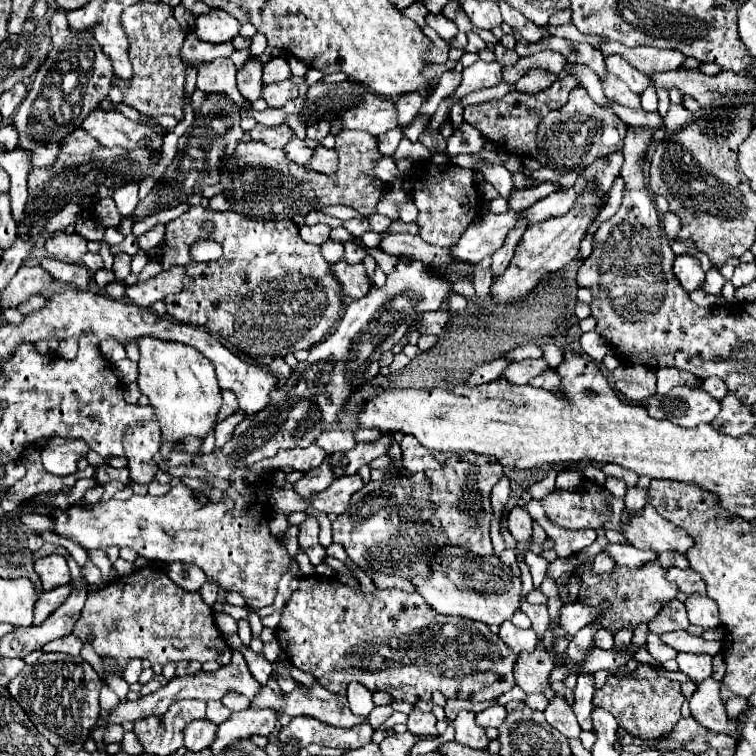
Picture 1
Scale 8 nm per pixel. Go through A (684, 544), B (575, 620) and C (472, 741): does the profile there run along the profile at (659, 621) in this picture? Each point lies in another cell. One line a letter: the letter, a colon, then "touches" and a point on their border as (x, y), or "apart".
A: apart
B: apart
C: apart

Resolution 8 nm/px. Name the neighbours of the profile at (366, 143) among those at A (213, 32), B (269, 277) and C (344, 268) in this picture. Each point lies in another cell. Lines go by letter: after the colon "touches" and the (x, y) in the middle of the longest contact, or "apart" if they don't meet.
A: apart
B: touches (257, 218)
C: apart

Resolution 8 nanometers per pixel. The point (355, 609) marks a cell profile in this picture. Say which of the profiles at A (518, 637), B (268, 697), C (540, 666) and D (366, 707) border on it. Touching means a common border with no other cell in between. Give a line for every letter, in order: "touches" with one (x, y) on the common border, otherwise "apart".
A: touches (506, 644)
B: touches (330, 691)
C: touches (513, 670)
D: touches (360, 684)

